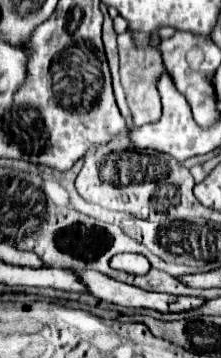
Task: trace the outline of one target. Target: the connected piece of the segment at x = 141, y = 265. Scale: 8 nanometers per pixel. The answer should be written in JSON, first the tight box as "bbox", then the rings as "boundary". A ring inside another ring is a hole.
{"bbox":[110,254,150,274],"boundary":[[[116,254],[110,260],[110,266],[130,274],[146,274],[150,270],[150,262],[142,254]]]}

